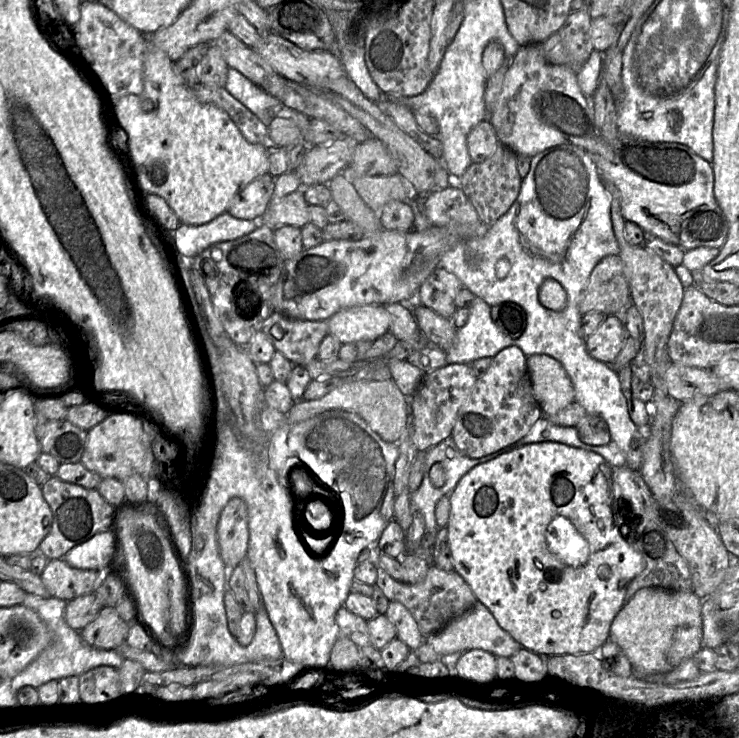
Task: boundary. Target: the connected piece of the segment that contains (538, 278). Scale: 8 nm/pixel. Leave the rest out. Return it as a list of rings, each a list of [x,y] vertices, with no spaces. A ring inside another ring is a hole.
[[[567,144],[550,147],[533,156],[519,195],[508,211],[489,227],[484,237],[453,243],[444,253],[439,267],[456,275],[464,287],[491,306],[492,321],[513,346],[520,348],[527,357],[549,355],[563,365],[574,388],[575,402],[582,405],[587,414],[605,420],[611,441],[617,444],[626,457],[625,466],[640,471],[645,438],[629,415],[617,371],[589,354],[587,338],[582,331],[583,315],[579,311],[583,293],[596,265],[605,257],[617,256],[619,253],[620,247],[611,219],[611,197],[595,162],[582,148]],[[503,258],[509,261],[510,271],[506,277],[499,279],[495,265]],[[546,279],[558,281],[566,290],[565,309],[553,311],[540,303],[539,290]]]

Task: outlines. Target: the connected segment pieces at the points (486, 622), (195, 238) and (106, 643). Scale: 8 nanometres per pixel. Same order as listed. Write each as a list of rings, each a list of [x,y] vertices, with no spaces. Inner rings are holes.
[[[478,600],[471,609],[453,619],[443,630],[425,638],[425,642],[441,656],[480,649],[496,657],[511,658],[522,648],[520,643],[499,626],[488,608]]]
[[[225,212],[212,221],[203,225],[185,225],[181,224],[173,232],[173,243],[181,256],[182,260],[192,260],[208,247],[228,240],[239,238],[249,234],[260,225],[258,220],[243,220],[233,217],[228,212]]]
[[[103,607],[96,619],[81,630],[80,634],[90,646],[104,650],[116,650],[126,642],[131,624],[123,621],[114,607]]]

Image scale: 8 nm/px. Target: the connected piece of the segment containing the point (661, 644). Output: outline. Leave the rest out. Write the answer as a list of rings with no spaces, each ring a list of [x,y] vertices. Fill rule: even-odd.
[[[660,587],[640,589],[615,616],[609,640],[615,642],[629,659],[634,674],[667,673],[693,658],[702,648],[702,600],[693,591],[672,591]]]

